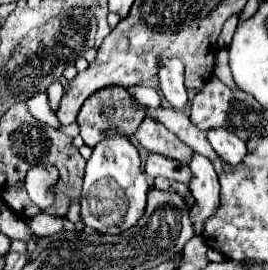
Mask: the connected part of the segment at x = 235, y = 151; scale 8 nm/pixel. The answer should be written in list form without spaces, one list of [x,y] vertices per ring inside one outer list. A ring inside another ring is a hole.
[[[213,128],[213,130],[207,132],[207,138],[209,138],[213,150],[215,150],[225,162],[229,162],[229,164],[239,164],[239,162],[245,158],[245,154],[247,154],[245,142],[243,142],[239,136],[231,134],[229,130]]]

